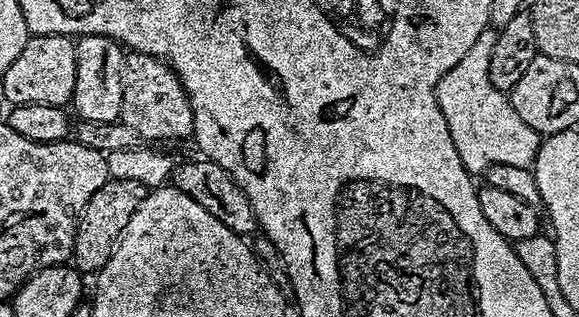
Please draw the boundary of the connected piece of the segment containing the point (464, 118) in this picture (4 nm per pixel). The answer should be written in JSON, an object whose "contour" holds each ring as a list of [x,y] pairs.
{"contour":[[[489,27],[478,35],[474,47],[438,83],[438,107],[448,124],[454,147],[469,174],[483,174],[491,165],[513,165],[529,168],[535,162],[541,134],[534,132],[516,117],[509,94],[498,91],[490,83],[490,51],[498,31]]]}

